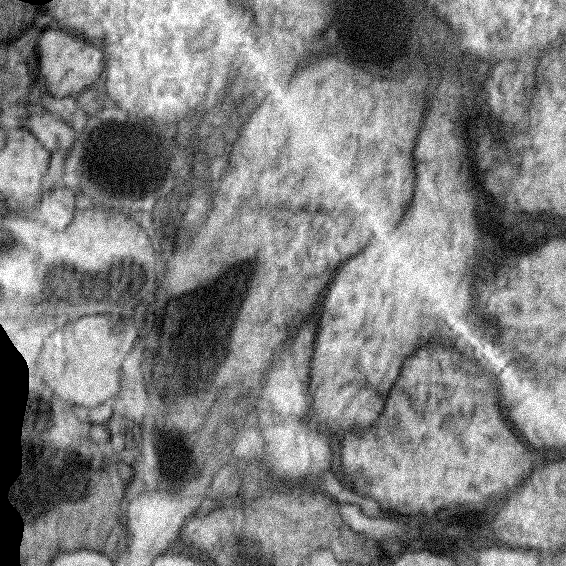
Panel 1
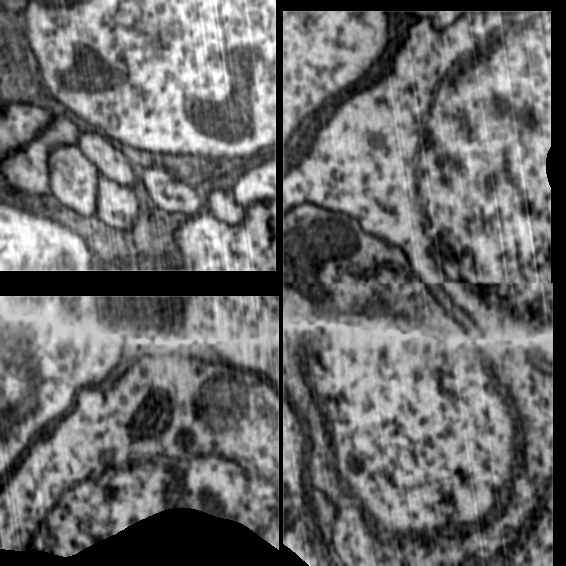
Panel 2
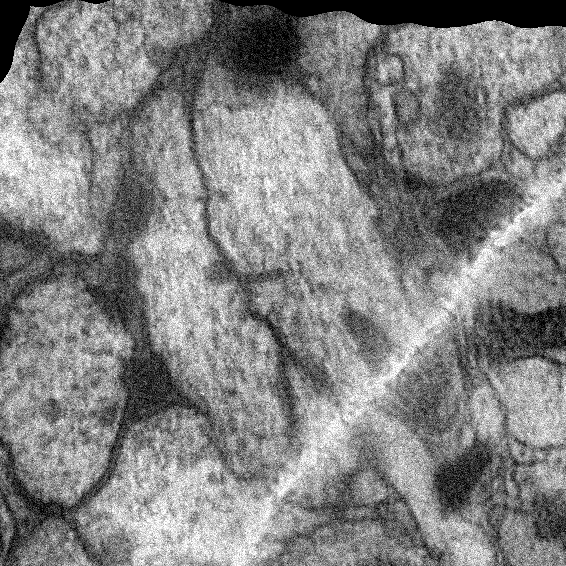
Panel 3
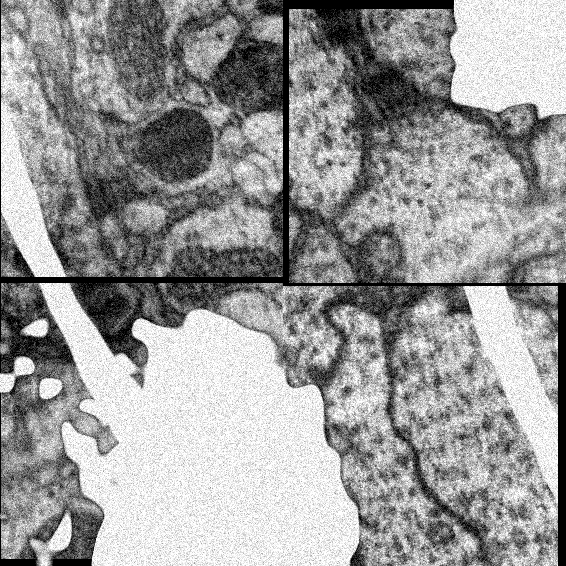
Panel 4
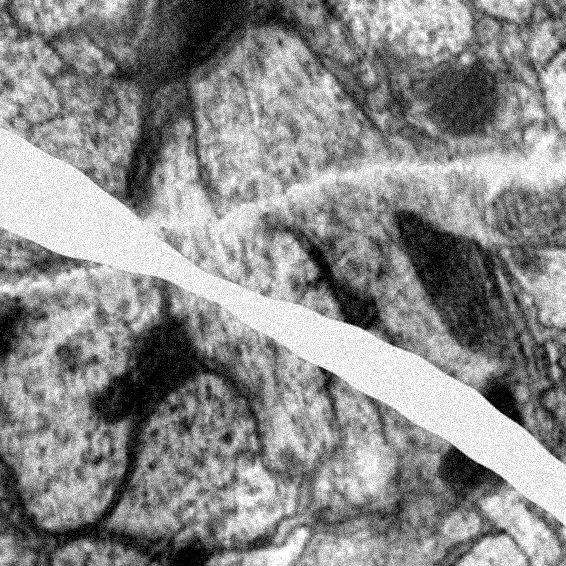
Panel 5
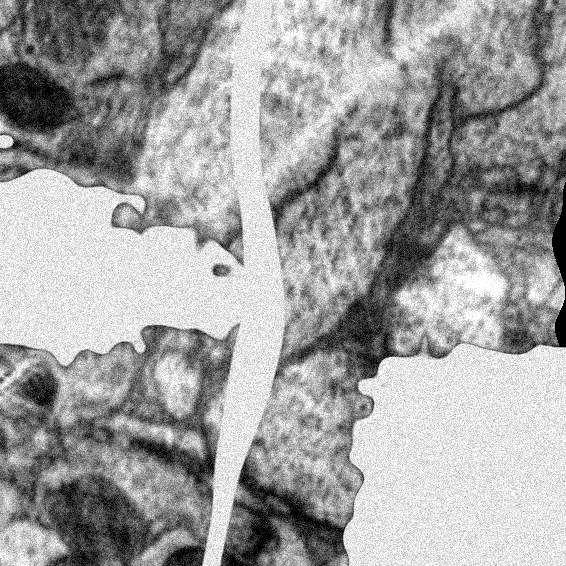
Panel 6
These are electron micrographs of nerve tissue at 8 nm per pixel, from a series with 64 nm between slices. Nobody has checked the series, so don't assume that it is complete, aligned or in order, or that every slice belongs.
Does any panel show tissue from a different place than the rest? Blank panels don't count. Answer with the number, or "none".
2

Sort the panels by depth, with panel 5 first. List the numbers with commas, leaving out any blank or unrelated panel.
5, 1, 3, 4, 6

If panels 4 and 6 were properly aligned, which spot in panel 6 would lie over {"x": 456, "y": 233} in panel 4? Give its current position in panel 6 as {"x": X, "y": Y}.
{"x": 309, "y": 473}

